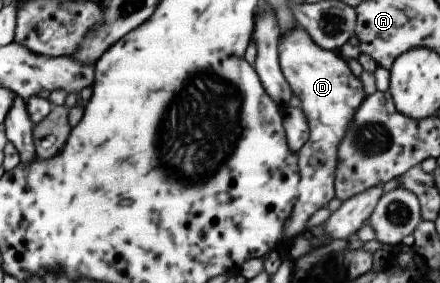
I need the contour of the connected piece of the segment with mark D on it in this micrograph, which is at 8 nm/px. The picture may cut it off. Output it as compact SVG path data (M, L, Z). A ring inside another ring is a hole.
M293 27L278 41L280 67L293 89L301 99L301 108L306 114L310 128L308 141L299 149L300 184L297 202L285 220L282 238L291 242L297 235L307 231L309 218L327 207L336 197L336 166L338 163L338 146L344 137L347 125L355 117L357 108L365 98L363 85L353 75L350 66L336 51L321 48L303 27Z

